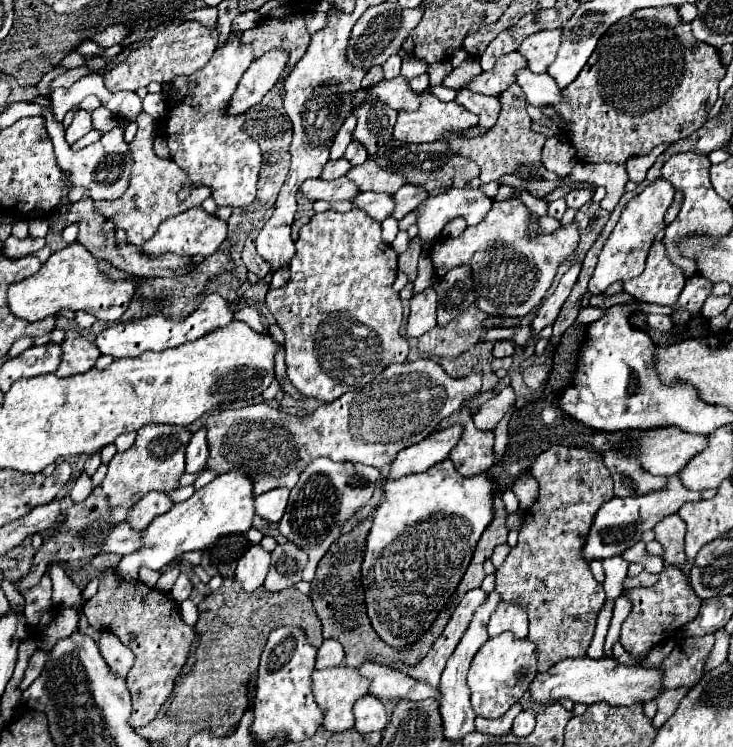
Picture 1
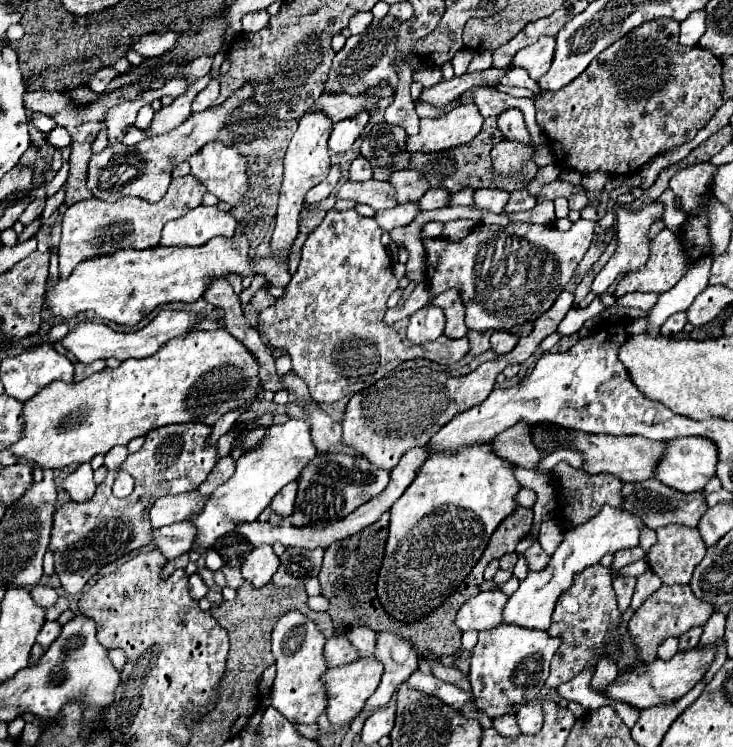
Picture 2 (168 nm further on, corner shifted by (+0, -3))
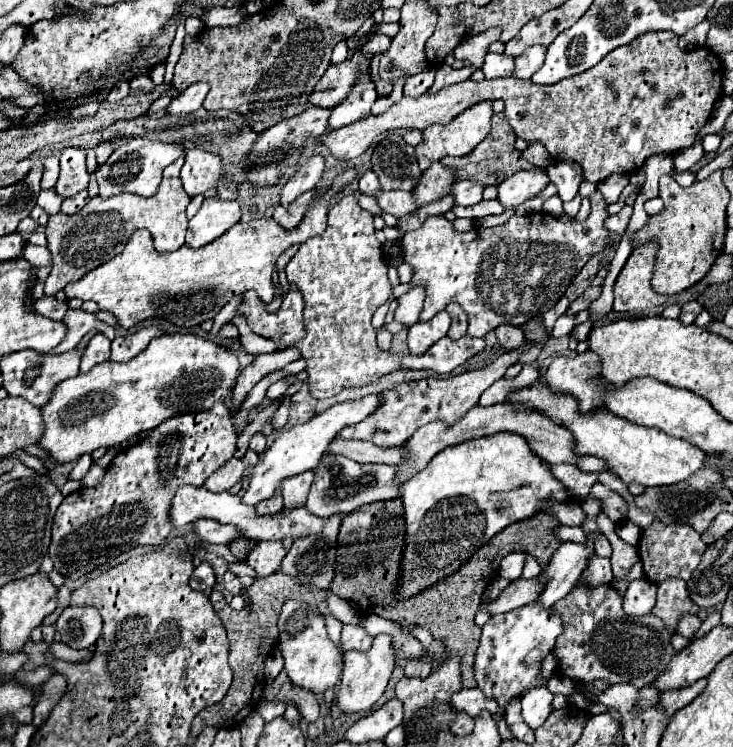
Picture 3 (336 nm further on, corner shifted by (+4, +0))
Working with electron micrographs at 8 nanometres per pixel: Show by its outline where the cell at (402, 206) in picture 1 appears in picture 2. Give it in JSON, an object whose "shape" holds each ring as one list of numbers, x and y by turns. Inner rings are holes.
{"shape":[[431,188,421,200,419,206,421,210,435,210,435,208,443,208,451,202,451,192,447,192,445,188]]}

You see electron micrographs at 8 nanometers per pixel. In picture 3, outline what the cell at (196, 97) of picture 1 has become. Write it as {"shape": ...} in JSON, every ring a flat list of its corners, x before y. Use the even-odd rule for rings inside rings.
{"shape":[[189,149,185,155,185,165,181,169,181,181,185,191,193,197,209,189,217,189,221,169,223,169,221,157,201,149]]}

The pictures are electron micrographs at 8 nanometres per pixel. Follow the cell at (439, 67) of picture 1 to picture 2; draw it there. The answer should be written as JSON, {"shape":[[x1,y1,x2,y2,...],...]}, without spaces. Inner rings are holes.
{"shape":[[479,52,469,64,469,72,477,72,477,70,485,70,491,64,491,52]]}

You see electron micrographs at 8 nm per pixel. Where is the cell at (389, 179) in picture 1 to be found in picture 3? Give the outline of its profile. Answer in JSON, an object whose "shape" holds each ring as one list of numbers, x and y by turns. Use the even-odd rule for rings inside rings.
{"shape":[[435,163,427,171,423,171,423,175,419,177,419,181,417,181,415,189,411,191,411,195,415,197,415,203,421,207,429,201,445,197,451,189,453,181,455,181,453,175,441,163]]}

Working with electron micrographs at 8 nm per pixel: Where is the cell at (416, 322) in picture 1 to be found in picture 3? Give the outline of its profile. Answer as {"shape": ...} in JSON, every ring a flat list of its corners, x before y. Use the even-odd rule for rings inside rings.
{"shape":[[447,311,437,313,431,321,419,321,409,327,409,351,413,355,425,353,435,341,447,335,451,325,451,317]]}

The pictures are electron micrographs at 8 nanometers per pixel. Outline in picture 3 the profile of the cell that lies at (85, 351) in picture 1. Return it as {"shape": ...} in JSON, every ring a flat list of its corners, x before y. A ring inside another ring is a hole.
{"shape":[[103,333,93,335,85,353,83,353,83,357,81,357,81,373,87,373,91,367,107,361,109,351,111,351,111,341]]}

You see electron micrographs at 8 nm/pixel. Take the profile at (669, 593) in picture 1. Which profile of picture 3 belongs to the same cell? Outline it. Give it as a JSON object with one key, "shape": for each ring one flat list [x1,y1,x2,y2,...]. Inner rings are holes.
{"shape":[[665,579,657,585,657,603,653,615,659,617,669,629,677,629,683,615,697,615,701,609,695,605,687,593,687,583,683,579]]}

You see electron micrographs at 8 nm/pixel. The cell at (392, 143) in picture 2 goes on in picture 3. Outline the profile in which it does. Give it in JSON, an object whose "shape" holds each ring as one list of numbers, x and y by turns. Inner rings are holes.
{"shape":[[391,131,375,145,371,155,373,171,379,177,381,189,403,189,413,191,421,169,417,165,413,147,401,137,401,131]]}

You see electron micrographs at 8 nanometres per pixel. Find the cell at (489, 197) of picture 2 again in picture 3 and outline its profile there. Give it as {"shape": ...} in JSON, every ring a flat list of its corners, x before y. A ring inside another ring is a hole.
{"shape":[[543,169,537,171,519,171,511,177,507,177,497,187,497,201,507,205,507,209,527,201,529,197,537,195,545,185,549,183,549,177]]}

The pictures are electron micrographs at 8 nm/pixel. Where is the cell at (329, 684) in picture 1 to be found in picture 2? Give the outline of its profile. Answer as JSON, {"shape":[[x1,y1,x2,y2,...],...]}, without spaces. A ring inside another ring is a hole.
{"shape":[[375,656,359,658,351,664,329,668,323,674,323,682,325,682,325,688,327,688,327,718,329,718,329,722,331,724,351,722,363,710,367,698,377,690,381,676,383,676,383,664]]}

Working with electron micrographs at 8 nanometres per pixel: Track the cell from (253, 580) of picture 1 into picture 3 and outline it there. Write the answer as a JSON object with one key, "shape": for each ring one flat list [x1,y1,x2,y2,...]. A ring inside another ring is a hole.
{"shape":[[263,541,263,543,257,543,257,547,247,555,245,563,259,577,267,577,279,569,279,563,283,557,285,557,285,549,281,541]]}

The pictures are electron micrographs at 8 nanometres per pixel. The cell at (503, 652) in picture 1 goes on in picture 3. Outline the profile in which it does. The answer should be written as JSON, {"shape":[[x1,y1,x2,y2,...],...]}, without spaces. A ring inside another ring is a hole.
{"shape":[[523,605,503,615,491,617,481,627,481,641,475,653,475,681,477,687,497,701,499,709,519,699,541,673,543,659,553,651,563,625,559,615,551,615,539,605]]}

